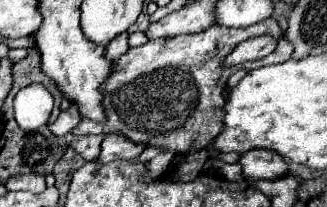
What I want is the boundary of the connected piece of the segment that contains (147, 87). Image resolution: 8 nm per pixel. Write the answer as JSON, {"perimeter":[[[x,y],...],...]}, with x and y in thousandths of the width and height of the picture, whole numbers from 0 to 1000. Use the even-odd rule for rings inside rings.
{"perimeter":[[[817,87],[755,135],[682,135],[670,116],[572,174],[529,174],[529,193],[462,193],[443,222],[407,232],[352,290],[352,329],[321,396],[315,512],[327,541],[321,599],[248,580],[223,647],[339,647],[376,638],[407,686],[492,705],[517,734],[560,744],[584,705],[633,715],[651,657],[682,628],[682,435],[694,386],[725,338],[774,338],[817,309],[878,300],[890,280],[890,213],[865,174],[847,97]],[[823,164],[847,184],[847,232],[810,290],[761,319],[676,329],[676,290],[743,193]]]}

